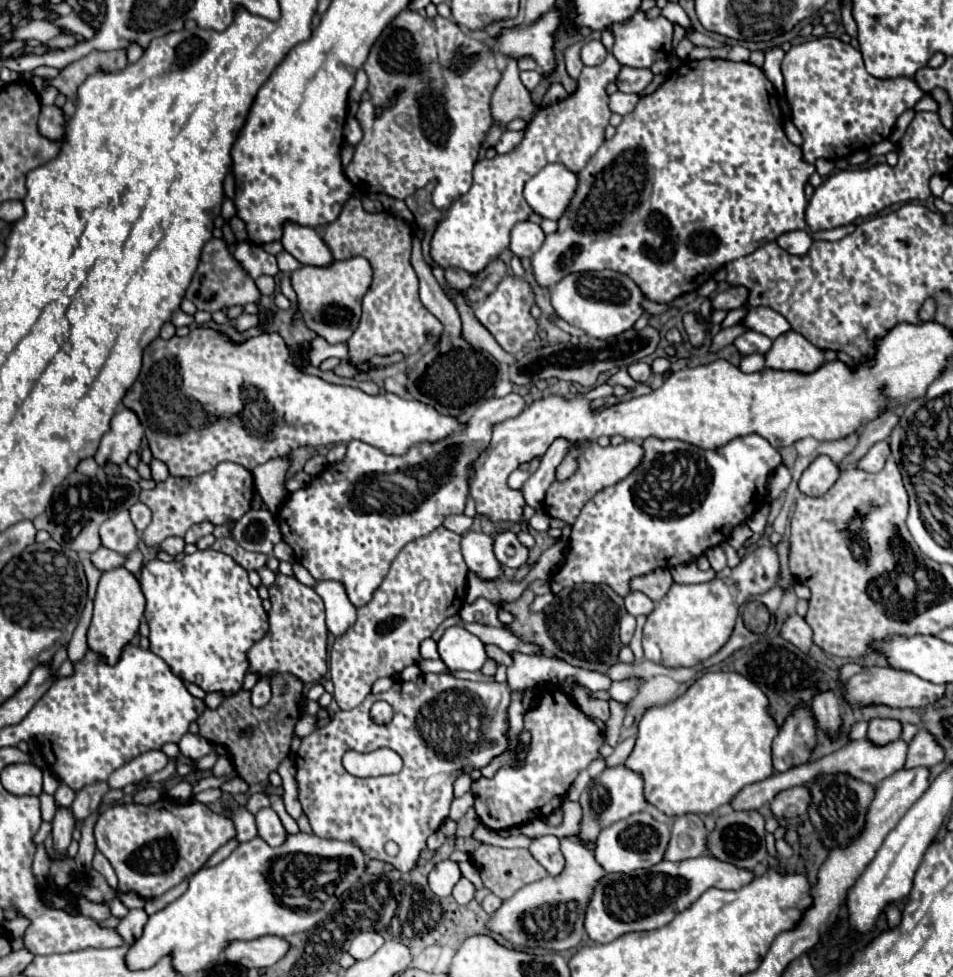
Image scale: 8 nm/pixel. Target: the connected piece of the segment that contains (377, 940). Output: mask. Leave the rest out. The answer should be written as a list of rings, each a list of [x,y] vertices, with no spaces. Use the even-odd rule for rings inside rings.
[[[360,933],[352,939],[352,945],[348,949],[348,953],[354,957],[354,959],[368,959],[372,957],[380,945],[384,943],[384,939],[378,935],[378,933]]]

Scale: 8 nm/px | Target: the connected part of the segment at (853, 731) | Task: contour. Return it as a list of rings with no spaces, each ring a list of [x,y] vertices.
[[[858,721],[850,727],[850,731],[846,733],[846,737],[850,741],[858,741],[858,739],[866,739],[866,731],[868,731],[868,723],[866,721]]]

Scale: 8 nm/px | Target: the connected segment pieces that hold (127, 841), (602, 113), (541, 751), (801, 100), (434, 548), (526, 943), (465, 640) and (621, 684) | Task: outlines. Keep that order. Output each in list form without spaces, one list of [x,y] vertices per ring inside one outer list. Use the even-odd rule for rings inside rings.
[[[160,799],[152,805],[118,803],[108,807],[100,815],[94,835],[98,849],[118,875],[118,891],[152,899],[164,895],[184,877],[198,871],[214,851],[236,835],[236,829],[232,829],[232,821],[212,813],[202,803]]]
[[[612,53],[604,63],[596,67],[584,67],[580,73],[578,89],[566,99],[540,107],[524,129],[522,141],[504,155],[494,159],[482,159],[474,165],[474,183],[466,195],[462,195],[440,221],[432,239],[432,257],[444,269],[458,267],[476,275],[484,265],[496,259],[510,241],[512,225],[526,221],[532,213],[522,197],[524,183],[534,177],[548,163],[562,163],[566,169],[580,171],[588,157],[604,143],[604,131],[612,111],[608,109],[606,85],[616,81],[620,63]]]
[[[546,687],[540,693],[538,705],[524,715],[524,727],[532,733],[524,765],[504,765],[492,779],[482,777],[472,783],[472,793],[476,797],[474,807],[480,821],[494,831],[512,829],[550,815],[562,805],[562,799],[576,775],[600,757],[598,749],[604,743],[600,729],[588,721],[588,717],[572,701],[568,701],[564,693],[554,687]]]
[[[822,37],[794,45],[782,59],[782,75],[786,85],[792,123],[804,137],[804,161],[846,159],[856,151],[888,139],[896,119],[914,107],[924,91],[912,77],[876,79],[864,69],[860,51],[834,37]]]
[[[440,525],[430,535],[410,541],[392,561],[372,601],[358,609],[358,619],[352,629],[334,641],[328,671],[340,709],[354,709],[366,699],[376,679],[400,673],[404,667],[420,661],[420,643],[444,619],[462,609],[468,567],[460,553],[460,539],[458,533]]]
[[[560,837],[560,849],[566,857],[566,869],[560,877],[546,877],[524,885],[510,899],[502,901],[500,909],[490,915],[486,929],[502,935],[506,941],[520,947],[542,947],[552,951],[568,951],[578,947],[584,933],[584,913],[588,897],[600,877],[604,877],[602,865],[594,859],[594,853],[582,847],[578,841]]]
[[[462,625],[446,629],[438,641],[438,653],[452,671],[480,671],[488,659],[484,643],[476,635],[468,633]]]
[[[630,677],[630,679],[624,679],[624,681],[612,681],[610,689],[606,689],[606,691],[590,691],[588,697],[590,699],[604,699],[604,701],[614,699],[614,701],[630,707],[634,697],[638,695],[640,685],[642,685],[642,679],[638,679],[638,677]]]

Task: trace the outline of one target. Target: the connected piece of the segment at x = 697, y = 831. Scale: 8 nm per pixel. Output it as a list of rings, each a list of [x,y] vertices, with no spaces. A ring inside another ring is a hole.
[[[682,815],[672,827],[672,839],[668,845],[666,861],[684,861],[698,855],[704,855],[704,837],[706,829],[698,815]]]

